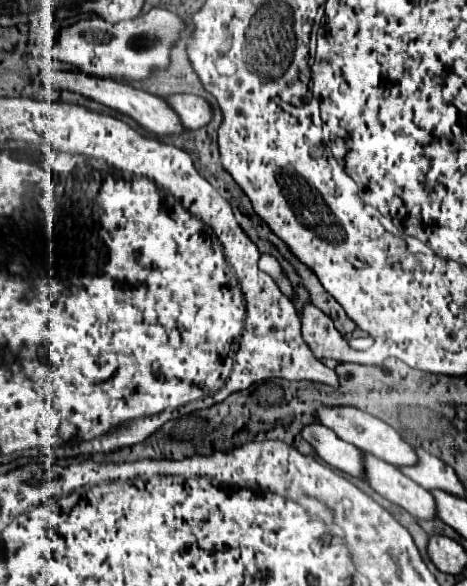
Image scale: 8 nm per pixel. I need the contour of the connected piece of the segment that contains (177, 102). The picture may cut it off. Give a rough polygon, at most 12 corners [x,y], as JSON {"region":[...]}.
{"region":[[170,95],[186,129],[200,129],[214,117],[212,105],[198,95]]}

